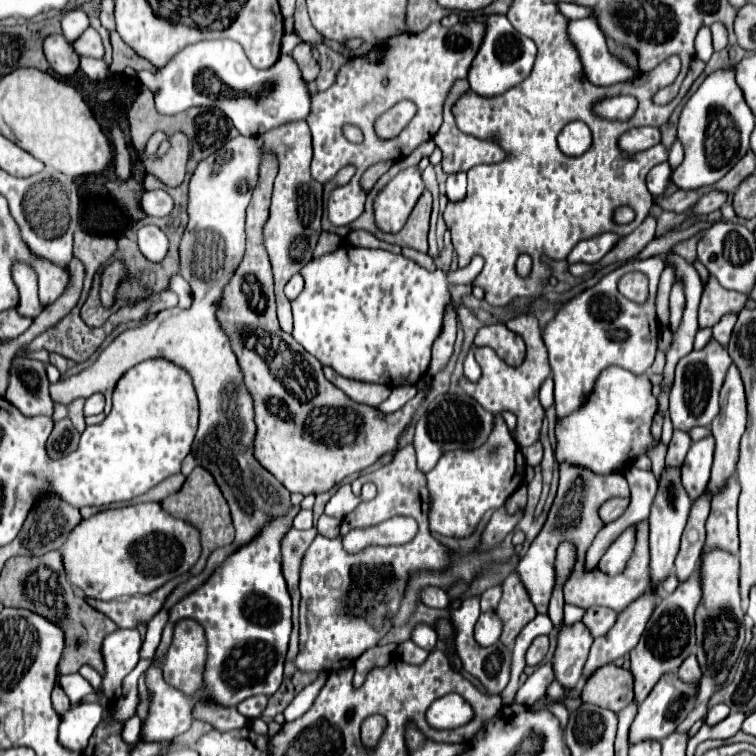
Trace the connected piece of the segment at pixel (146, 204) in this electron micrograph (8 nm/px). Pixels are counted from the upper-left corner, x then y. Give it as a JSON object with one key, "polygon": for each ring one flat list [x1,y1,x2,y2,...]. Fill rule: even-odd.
{"polygon":[[152,190,152,192,144,192,140,198,140,208,146,216,168,216,174,208,172,198,166,194,166,190]]}

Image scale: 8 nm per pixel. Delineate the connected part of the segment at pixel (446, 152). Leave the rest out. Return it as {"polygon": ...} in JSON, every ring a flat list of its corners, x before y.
{"polygon":[[460,78,454,82,454,86,450,88,448,96,446,96,446,102,444,102,444,122,440,126,440,130,436,132,434,136,434,142,436,146,442,150,442,170,446,174,456,174,456,172,468,172,472,166,478,166,478,164,492,164,492,162,500,162,504,160,504,150,500,148,500,144,496,140,480,140,480,138,474,138,474,136,468,136,468,134,462,134,454,122,454,116,452,116,452,104,456,102,456,96,460,96,460,92,466,92,468,90,468,80,466,78]]}

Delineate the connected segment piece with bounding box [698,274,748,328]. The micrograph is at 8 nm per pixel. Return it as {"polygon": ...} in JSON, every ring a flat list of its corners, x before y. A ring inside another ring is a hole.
{"polygon":[[710,274,708,282,704,284,700,308,698,308,698,326,712,328,722,320,726,314,740,314,746,306,748,296,736,290,726,290,718,284,718,280]]}

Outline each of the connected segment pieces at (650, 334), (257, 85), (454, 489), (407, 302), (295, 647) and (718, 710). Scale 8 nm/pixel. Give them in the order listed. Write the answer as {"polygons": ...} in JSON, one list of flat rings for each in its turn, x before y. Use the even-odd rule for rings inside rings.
{"polygons":[[[658,256,624,264,618,270,606,274,594,288,584,290,560,306,556,316,544,326,542,340,548,348,558,418,568,416,568,412,574,412,586,400,586,394,592,390,592,384,596,382,596,376,602,368,610,364,627,366,627,370,637,375,650,370,656,356,658,334,658,326,654,324,654,296,662,270,664,262],[634,270,648,276,648,300,644,304,636,304,616,290,620,276]],[[234,40,196,42,172,56,168,64,156,72,142,70,138,78,154,94,154,104,160,114,170,116,192,106,216,106,234,122,242,136,262,136,270,128,292,120,304,120,310,114,310,94,306,92,300,68,296,68,296,62,290,54,280,56,278,62,268,70,256,70,252,68,240,44],[204,70,210,70,220,80,222,90,226,90,224,98,202,94,196,88,196,78]],[[496,418,488,442,474,450,450,450,426,474,430,490,430,526,444,536,470,536,482,514,504,500,524,482,526,462,518,444,510,438,510,430,502,418],[492,450,498,452,492,454]],[[342,244,338,250,310,260,300,270,304,278,304,290,296,300,292,300,292,336,304,346,306,352,316,356,322,366,334,368,344,378,378,382,386,386,416,384,418,378,428,370,430,348,440,334,440,324,444,318,444,304,450,304,450,286,473,281,483,266,484,259,474,256,468,266,458,268,456,272,428,272,424,268,416,268,416,262,404,258,402,254,396,256,384,250]],[[290,530,282,542,282,570,288,582,292,598,292,631,286,655,286,661,294,660,299,650,299,604,298,578,300,578,300,560,314,540,316,530]],[[714,704,706,716,706,724,716,724,718,720,726,718,730,714,730,708,726,704]]]}

